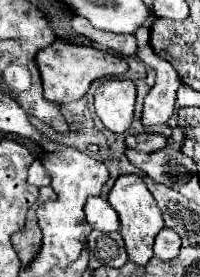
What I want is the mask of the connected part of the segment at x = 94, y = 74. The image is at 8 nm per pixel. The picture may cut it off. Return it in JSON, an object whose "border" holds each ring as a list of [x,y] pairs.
{"border":[[[56,40],[52,46],[40,50],[36,54],[36,64],[42,76],[44,98],[50,102],[56,102],[58,106],[80,100],[88,92],[94,80],[106,78],[106,76],[122,76],[128,70],[128,64],[118,56],[100,52],[94,46],[78,46],[78,44],[68,44],[64,40]]]}

